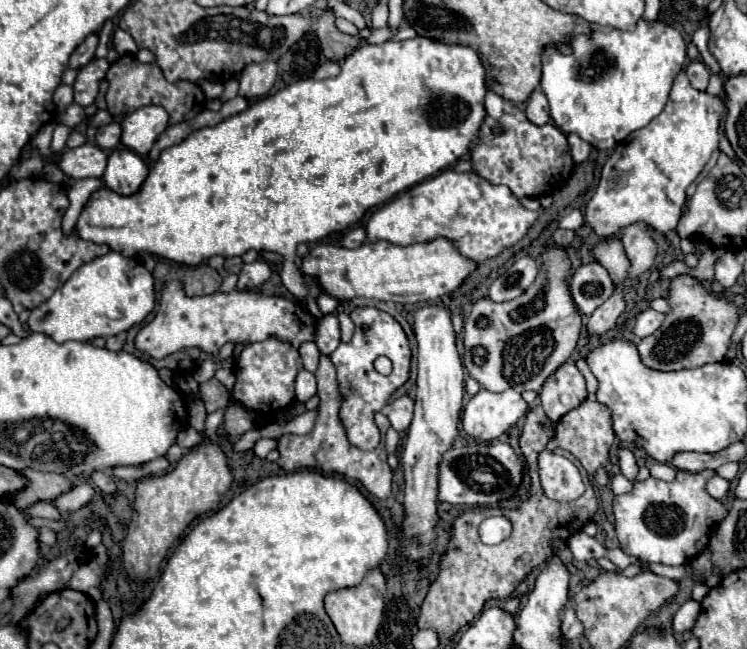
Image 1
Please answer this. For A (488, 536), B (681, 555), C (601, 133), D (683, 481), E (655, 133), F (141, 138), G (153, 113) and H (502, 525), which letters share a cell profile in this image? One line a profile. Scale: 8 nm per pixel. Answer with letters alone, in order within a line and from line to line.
A H
B D
C
E
F G

